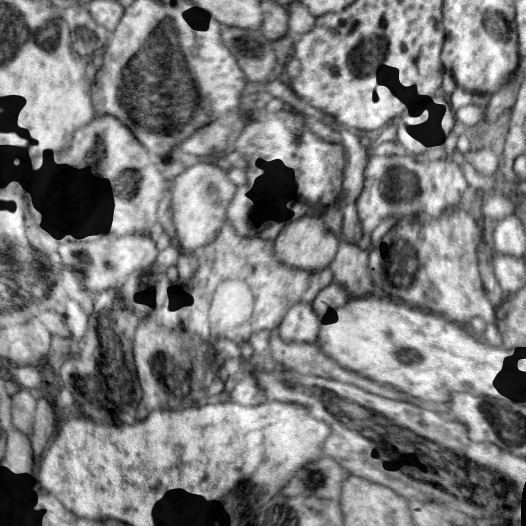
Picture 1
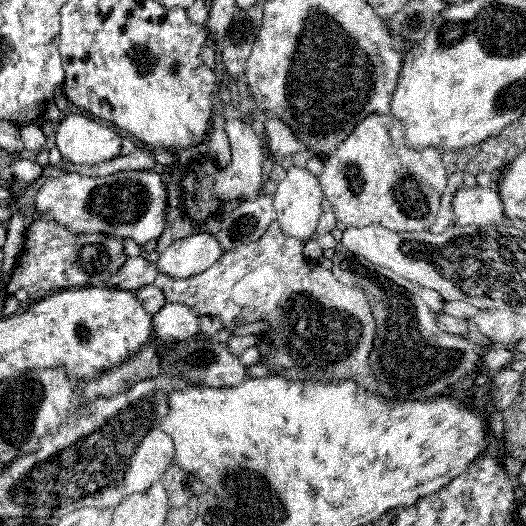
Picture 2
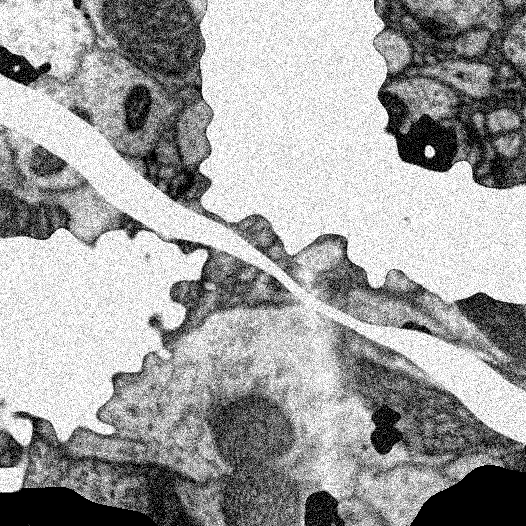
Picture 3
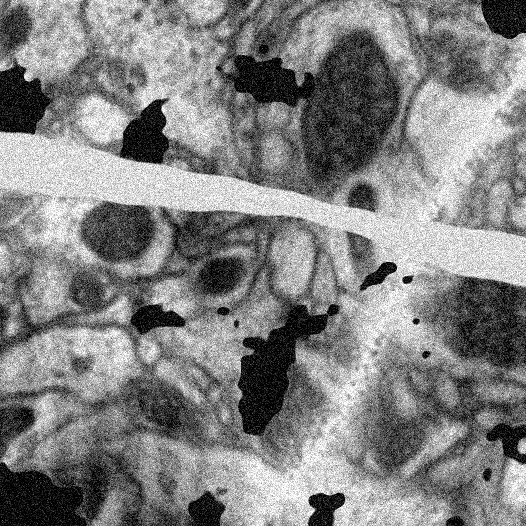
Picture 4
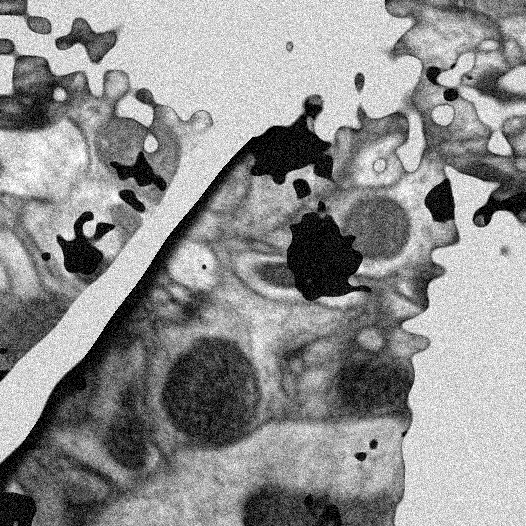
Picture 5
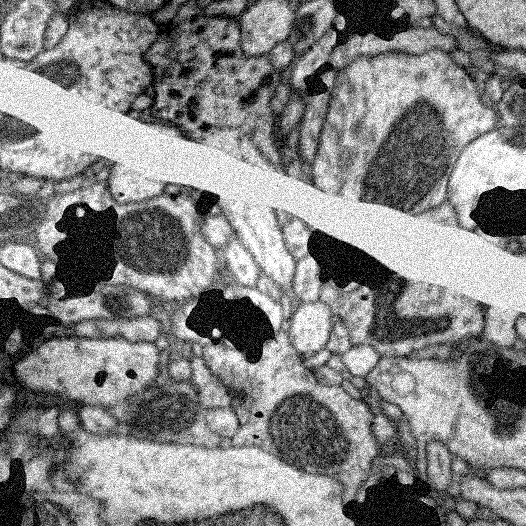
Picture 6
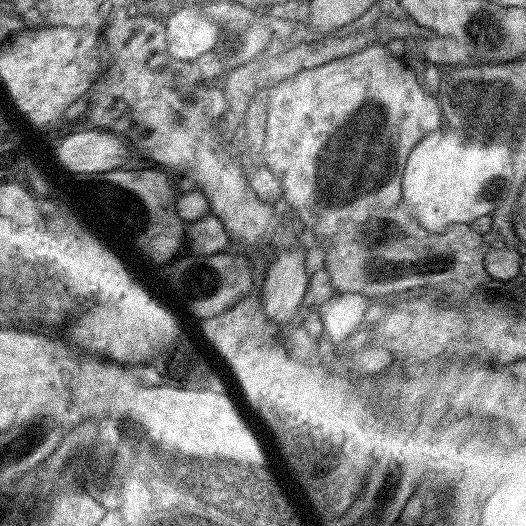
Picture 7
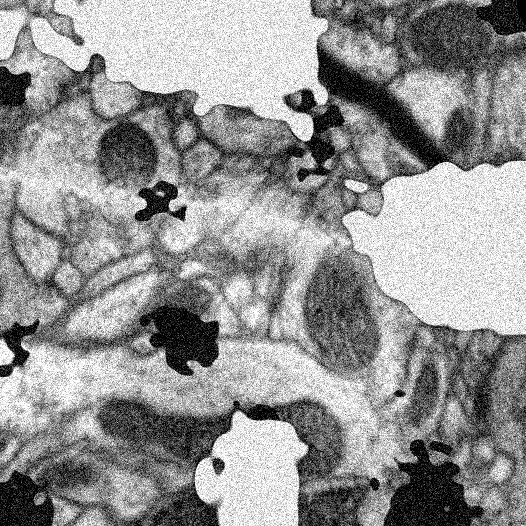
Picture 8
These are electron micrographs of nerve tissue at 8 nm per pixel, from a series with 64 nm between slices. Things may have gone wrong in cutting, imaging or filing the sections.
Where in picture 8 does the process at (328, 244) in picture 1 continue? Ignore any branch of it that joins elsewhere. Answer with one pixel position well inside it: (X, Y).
(183, 231)

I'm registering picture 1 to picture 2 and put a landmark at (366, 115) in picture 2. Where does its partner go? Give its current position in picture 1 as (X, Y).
(117, 126)

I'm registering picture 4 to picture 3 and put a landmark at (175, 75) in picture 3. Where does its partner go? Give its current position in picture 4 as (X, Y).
(326, 167)

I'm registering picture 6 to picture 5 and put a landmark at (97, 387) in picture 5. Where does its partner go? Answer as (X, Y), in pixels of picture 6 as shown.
(406, 450)

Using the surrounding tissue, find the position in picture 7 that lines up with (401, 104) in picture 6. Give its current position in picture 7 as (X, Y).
(349, 100)

